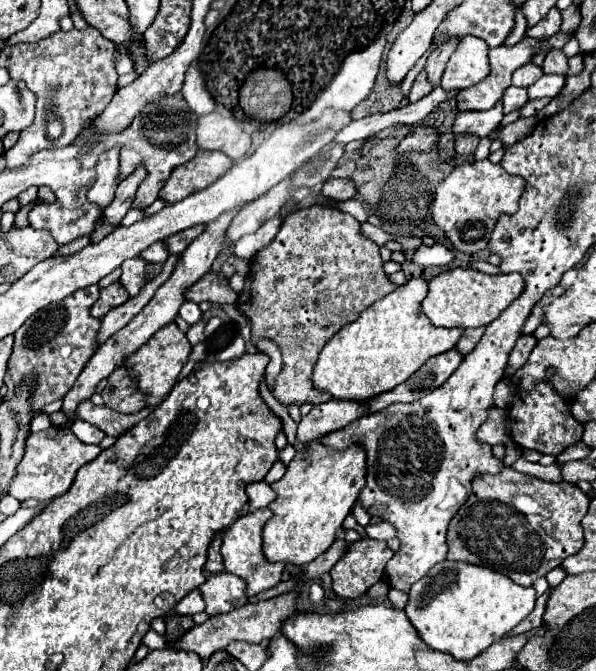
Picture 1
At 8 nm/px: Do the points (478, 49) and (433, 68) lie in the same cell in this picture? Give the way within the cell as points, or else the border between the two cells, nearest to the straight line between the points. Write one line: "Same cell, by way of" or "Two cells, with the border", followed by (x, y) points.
Two cells, with the border (440, 86), (440, 81), (443, 72), (445, 71), (447, 62), (449, 61), (451, 54), (455, 51), (455, 48), (458, 47), (459, 38)

